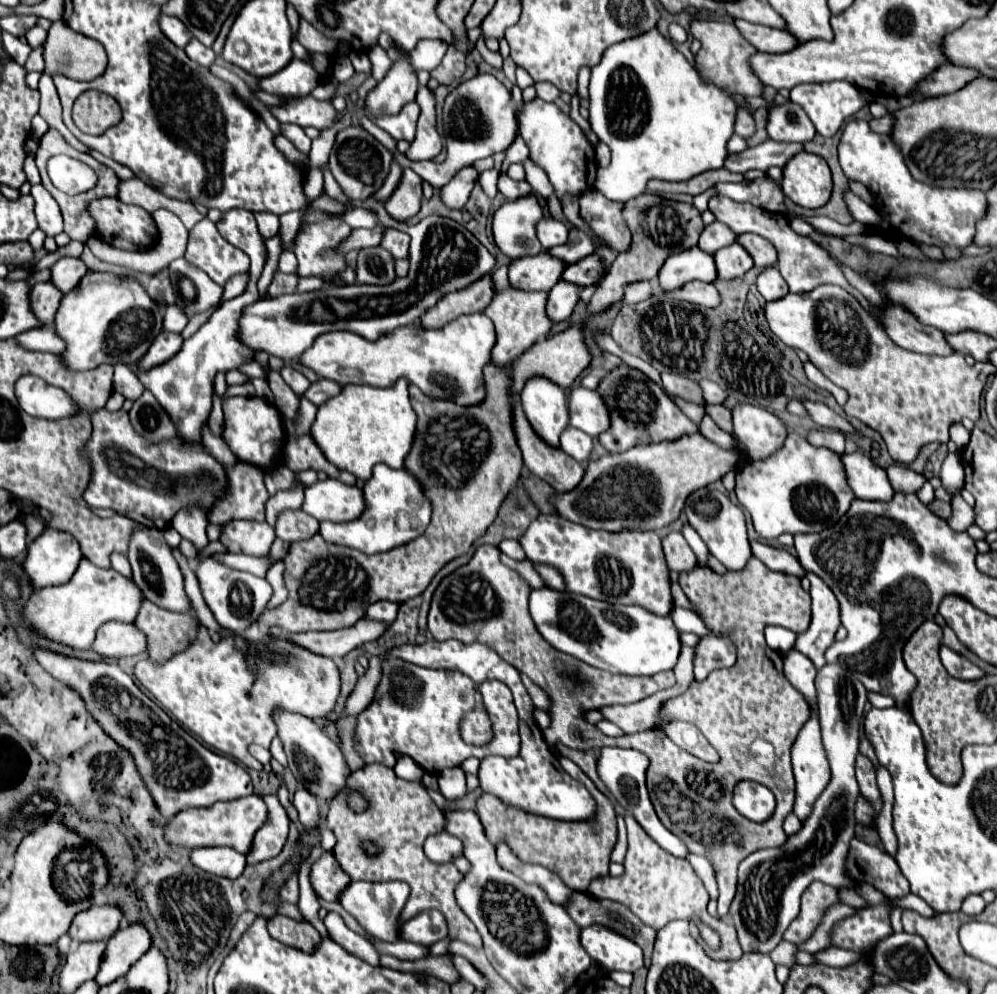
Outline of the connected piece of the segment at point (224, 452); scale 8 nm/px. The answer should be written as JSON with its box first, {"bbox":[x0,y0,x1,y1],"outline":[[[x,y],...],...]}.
{"bbox":[203,428,235,466],"outline":[[[203,428],[203,444],[207,446],[207,450],[211,450],[211,456],[215,456],[217,462],[221,462],[221,466],[233,466],[235,464],[235,454],[231,454],[231,450],[221,440],[221,436],[213,436],[209,432],[209,428]]]}

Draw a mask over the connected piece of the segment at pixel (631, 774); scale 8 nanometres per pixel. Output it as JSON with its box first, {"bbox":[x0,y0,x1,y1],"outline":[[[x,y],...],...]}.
{"bbox":[597,748,687,858],"outline":[[[601,748],[599,758],[597,758],[597,774],[603,780],[603,784],[609,788],[609,792],[613,794],[613,798],[625,808],[627,814],[631,814],[639,826],[659,844],[663,846],[667,852],[675,854],[677,858],[685,858],[687,856],[687,846],[683,846],[683,842],[679,838],[675,838],[675,834],[671,834],[657,818],[651,800],[649,800],[649,792],[645,786],[645,770],[649,766],[649,758],[639,752],[639,750],[625,750],[625,748]]]}

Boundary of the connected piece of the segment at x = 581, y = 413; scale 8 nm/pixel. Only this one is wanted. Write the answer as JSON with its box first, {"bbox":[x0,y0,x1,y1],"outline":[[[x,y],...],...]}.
{"bbox":[569,386,607,436],"outline":[[[581,386],[571,388],[569,392],[569,424],[583,430],[589,436],[597,436],[607,430],[607,406],[603,406],[603,398],[595,394],[595,390],[585,390]]]}

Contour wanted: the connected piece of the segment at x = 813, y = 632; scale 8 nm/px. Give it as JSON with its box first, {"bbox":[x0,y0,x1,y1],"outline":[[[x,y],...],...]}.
{"bbox":[795,572,841,670],"outline":[[[813,572],[805,574],[811,582],[811,598],[813,598],[813,620],[807,632],[797,636],[795,648],[801,654],[807,654],[817,670],[821,670],[827,662],[823,652],[835,640],[835,632],[841,626],[841,610],[831,588]]]}

